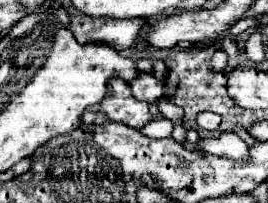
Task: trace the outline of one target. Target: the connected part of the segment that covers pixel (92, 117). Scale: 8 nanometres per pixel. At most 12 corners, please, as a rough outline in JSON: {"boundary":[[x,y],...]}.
{"boundary":[[111,79],[105,99],[87,107],[81,121],[119,121],[141,129],[149,103],[137,101],[123,79]]}

